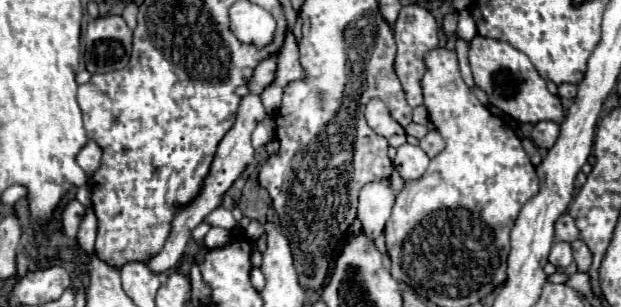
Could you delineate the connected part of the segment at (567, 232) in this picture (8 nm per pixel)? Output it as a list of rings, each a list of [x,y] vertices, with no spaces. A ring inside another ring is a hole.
[[[562,214],[562,216],[556,220],[556,240],[574,242],[574,240],[578,240],[578,236],[580,236],[580,232],[578,232],[572,216]]]

